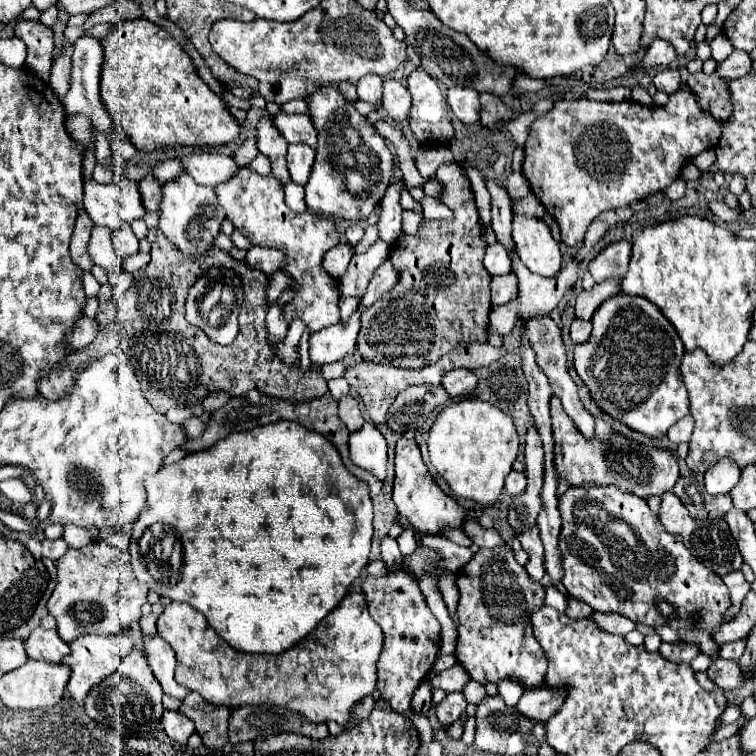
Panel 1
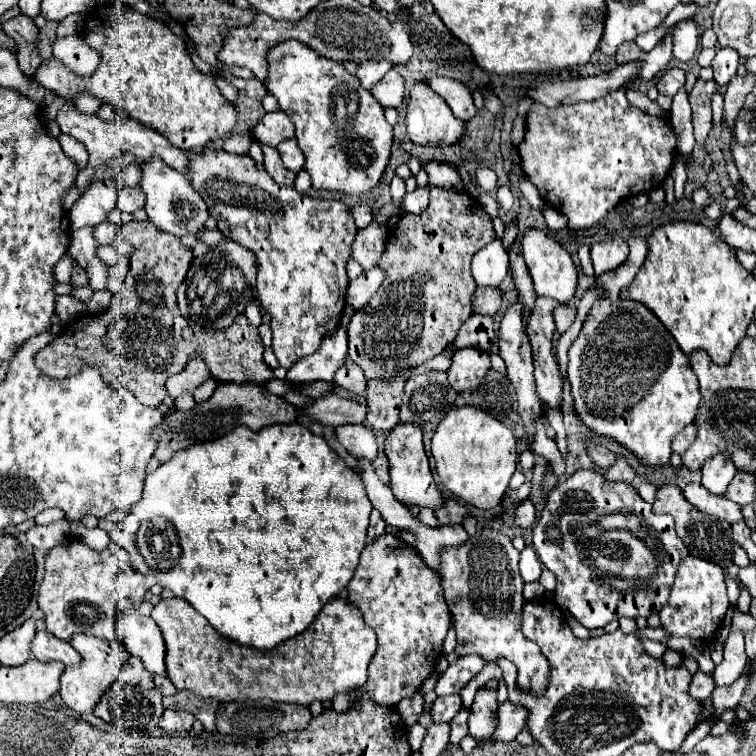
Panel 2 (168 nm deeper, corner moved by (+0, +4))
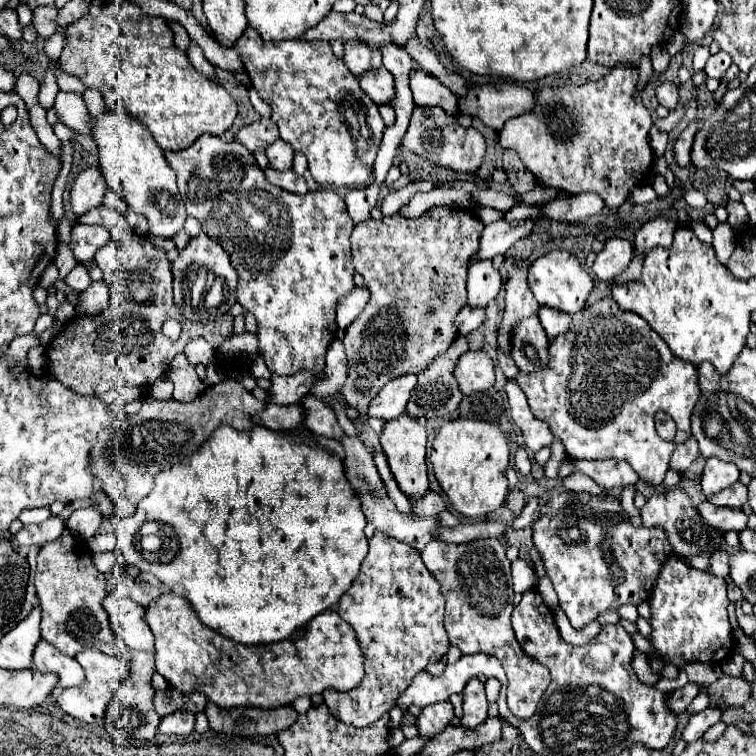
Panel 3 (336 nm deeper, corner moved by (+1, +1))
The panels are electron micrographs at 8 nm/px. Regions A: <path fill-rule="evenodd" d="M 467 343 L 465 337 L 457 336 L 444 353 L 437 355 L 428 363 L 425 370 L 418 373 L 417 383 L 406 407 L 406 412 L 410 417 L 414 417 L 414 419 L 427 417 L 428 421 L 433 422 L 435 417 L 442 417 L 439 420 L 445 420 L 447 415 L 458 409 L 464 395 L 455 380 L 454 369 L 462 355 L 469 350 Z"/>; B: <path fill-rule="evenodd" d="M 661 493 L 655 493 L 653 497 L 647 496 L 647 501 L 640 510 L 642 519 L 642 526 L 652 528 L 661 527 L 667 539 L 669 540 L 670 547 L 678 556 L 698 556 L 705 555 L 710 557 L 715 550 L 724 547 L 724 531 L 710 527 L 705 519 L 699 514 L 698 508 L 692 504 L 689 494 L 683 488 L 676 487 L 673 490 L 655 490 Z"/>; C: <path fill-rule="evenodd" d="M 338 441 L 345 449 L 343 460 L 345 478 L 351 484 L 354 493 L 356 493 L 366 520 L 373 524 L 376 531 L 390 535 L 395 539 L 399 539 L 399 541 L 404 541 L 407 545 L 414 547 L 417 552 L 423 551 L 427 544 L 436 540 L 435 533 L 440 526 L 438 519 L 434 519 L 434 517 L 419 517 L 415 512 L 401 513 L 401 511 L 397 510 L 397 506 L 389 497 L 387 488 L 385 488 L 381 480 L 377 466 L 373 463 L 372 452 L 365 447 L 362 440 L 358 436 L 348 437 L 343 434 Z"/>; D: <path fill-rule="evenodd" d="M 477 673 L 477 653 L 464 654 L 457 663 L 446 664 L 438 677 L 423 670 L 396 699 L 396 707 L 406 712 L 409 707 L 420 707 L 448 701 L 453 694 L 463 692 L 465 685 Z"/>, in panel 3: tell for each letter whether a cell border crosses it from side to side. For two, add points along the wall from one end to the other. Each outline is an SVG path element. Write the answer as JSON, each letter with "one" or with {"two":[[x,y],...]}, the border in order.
{"A":"one","B":"one","C":"one","D":"one"}

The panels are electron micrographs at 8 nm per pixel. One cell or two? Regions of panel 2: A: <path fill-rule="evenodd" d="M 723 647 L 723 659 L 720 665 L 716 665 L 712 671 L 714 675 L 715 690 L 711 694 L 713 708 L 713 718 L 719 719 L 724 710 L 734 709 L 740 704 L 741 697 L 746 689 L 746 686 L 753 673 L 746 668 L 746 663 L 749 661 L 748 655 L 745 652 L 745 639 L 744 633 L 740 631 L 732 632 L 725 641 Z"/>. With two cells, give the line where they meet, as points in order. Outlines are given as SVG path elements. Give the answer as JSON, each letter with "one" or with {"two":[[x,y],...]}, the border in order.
{"A":{"two":[[746,670],[730,683],[715,687]]}}

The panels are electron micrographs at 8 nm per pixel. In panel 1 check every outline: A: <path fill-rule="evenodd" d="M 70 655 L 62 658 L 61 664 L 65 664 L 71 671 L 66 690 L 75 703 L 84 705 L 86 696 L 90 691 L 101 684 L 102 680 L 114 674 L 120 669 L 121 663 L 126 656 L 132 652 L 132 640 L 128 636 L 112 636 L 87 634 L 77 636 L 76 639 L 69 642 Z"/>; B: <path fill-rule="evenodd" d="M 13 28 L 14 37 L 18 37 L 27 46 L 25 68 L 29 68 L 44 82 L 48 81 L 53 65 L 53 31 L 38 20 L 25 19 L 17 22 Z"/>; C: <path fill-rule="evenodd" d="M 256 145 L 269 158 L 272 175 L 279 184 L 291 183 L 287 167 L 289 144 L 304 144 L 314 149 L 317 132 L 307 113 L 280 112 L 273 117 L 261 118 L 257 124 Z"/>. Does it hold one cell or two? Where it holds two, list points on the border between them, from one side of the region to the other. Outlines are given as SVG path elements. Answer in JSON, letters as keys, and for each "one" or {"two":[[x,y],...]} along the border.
{"A":"one","B":"one","C":{"two":[[273,117],[271,121],[275,129],[288,144]]}}

